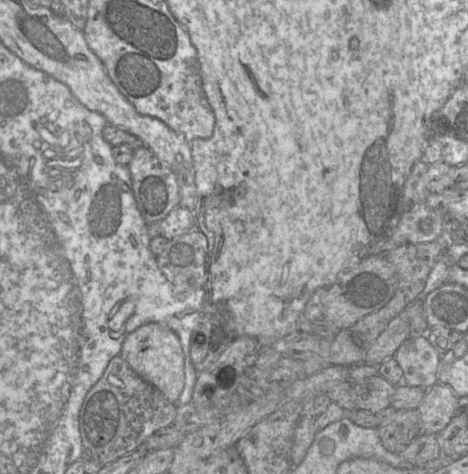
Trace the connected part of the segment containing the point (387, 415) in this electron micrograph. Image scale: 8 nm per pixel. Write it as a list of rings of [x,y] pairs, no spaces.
[[[390,406],[380,413],[377,431],[386,450],[400,453],[413,439],[421,435],[419,411],[395,409]]]

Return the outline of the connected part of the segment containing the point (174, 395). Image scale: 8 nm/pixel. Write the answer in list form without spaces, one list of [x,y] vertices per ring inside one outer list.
[[[146,323],[127,335],[120,356],[126,363],[165,398],[177,403],[185,385],[184,353],[178,335],[158,323]]]

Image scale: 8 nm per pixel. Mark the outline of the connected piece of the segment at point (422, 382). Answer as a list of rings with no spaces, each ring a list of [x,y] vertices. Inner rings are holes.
[[[426,335],[407,339],[397,349],[393,358],[403,371],[402,384],[426,389],[438,383],[441,356]]]

